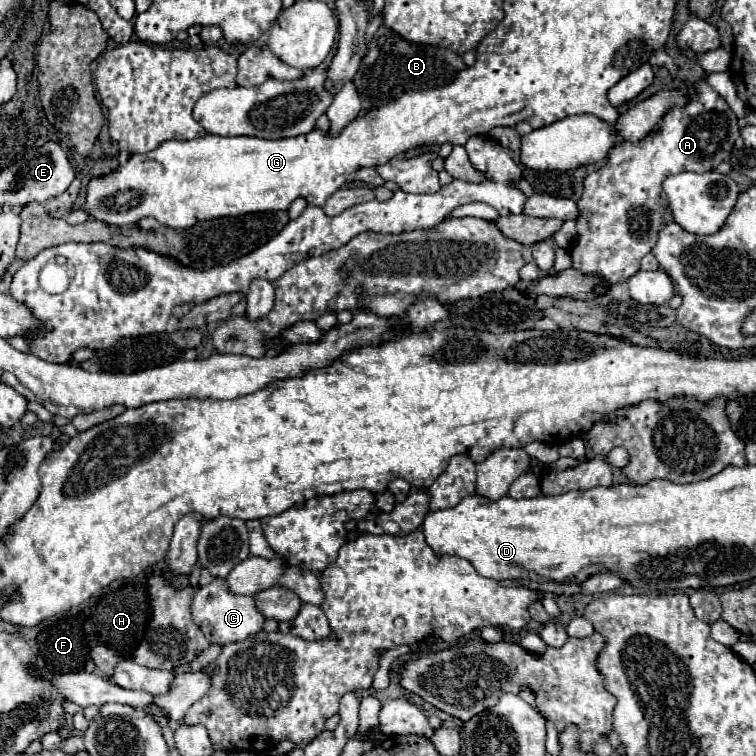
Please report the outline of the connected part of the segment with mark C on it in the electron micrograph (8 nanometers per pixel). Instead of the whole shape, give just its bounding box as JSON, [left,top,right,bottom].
[191,579,265,645]

